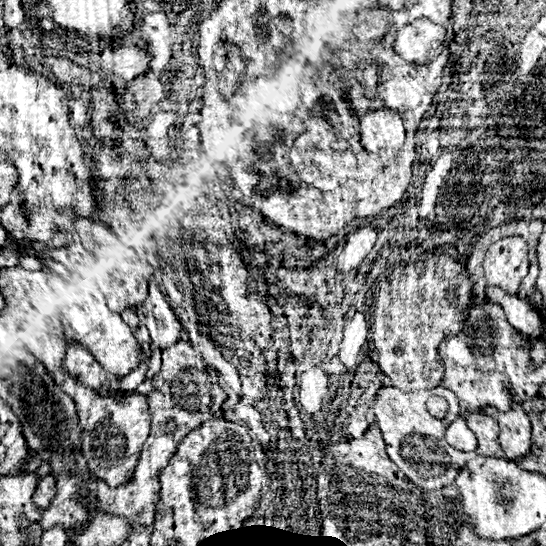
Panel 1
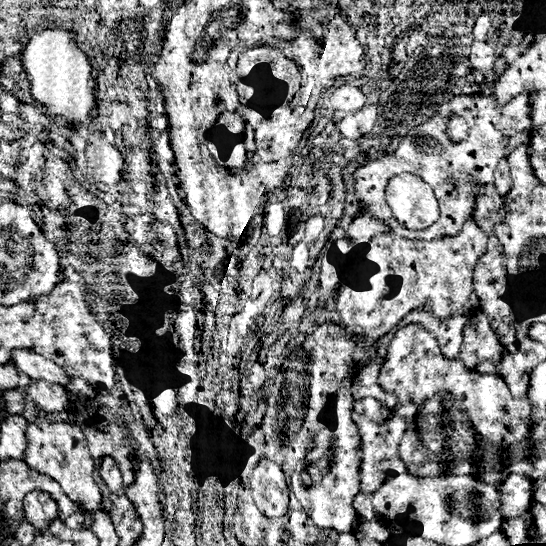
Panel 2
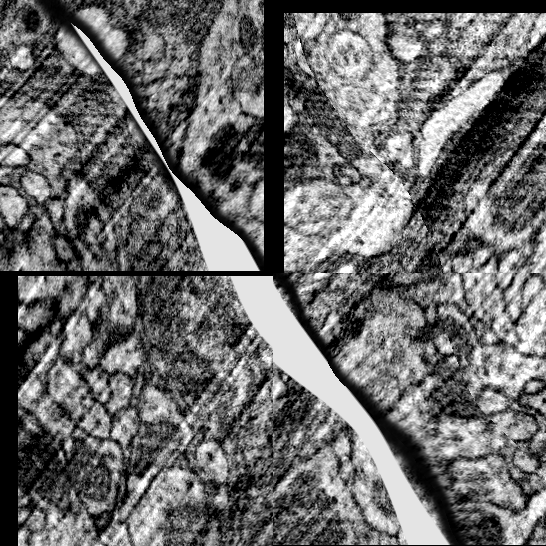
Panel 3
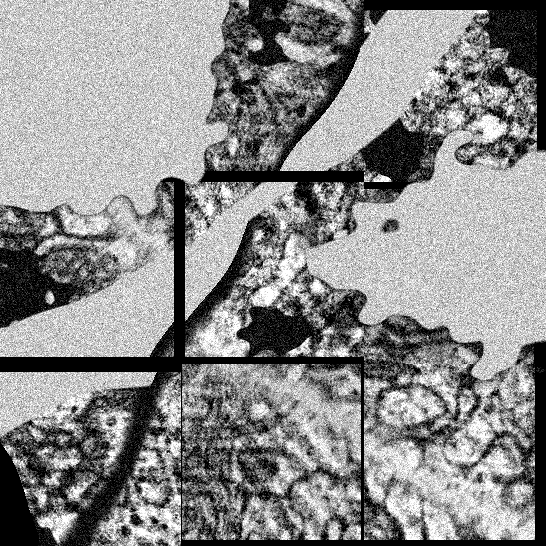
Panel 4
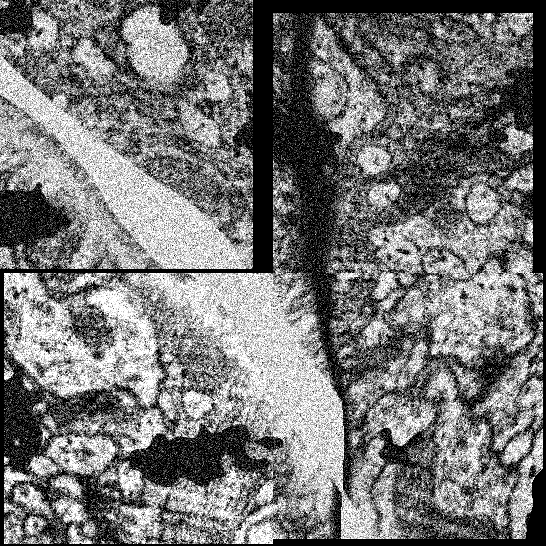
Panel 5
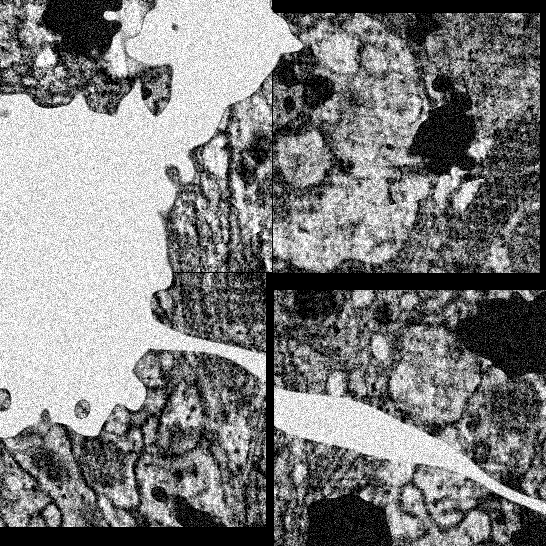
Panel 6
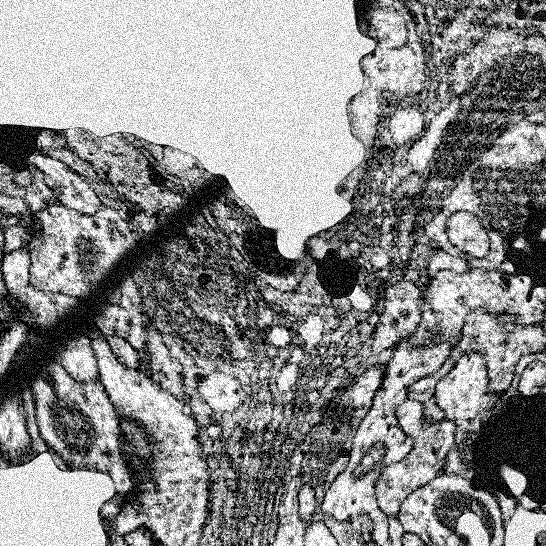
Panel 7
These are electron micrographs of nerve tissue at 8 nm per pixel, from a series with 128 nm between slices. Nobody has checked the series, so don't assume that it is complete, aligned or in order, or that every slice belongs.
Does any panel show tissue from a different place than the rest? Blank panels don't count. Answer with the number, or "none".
none

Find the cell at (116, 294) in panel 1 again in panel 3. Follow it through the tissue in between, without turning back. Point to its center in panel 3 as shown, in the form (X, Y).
(89, 222)

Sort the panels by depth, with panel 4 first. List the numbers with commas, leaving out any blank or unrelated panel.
4, 5, 2, 7, 6, 3, 1

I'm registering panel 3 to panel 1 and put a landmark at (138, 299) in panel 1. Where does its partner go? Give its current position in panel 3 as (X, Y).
(122, 344)

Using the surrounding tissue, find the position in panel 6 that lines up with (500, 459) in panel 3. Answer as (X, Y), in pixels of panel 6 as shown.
(527, 489)

